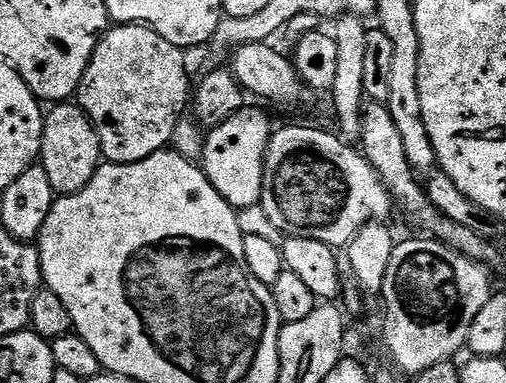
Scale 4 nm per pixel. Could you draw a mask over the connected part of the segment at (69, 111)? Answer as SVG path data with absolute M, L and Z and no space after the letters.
M72 101L55 104L44 117L44 136L38 160L39 166L46 169L46 177L50 177L53 192L72 195L81 191L90 177L94 177L101 162L100 138L88 114Z

